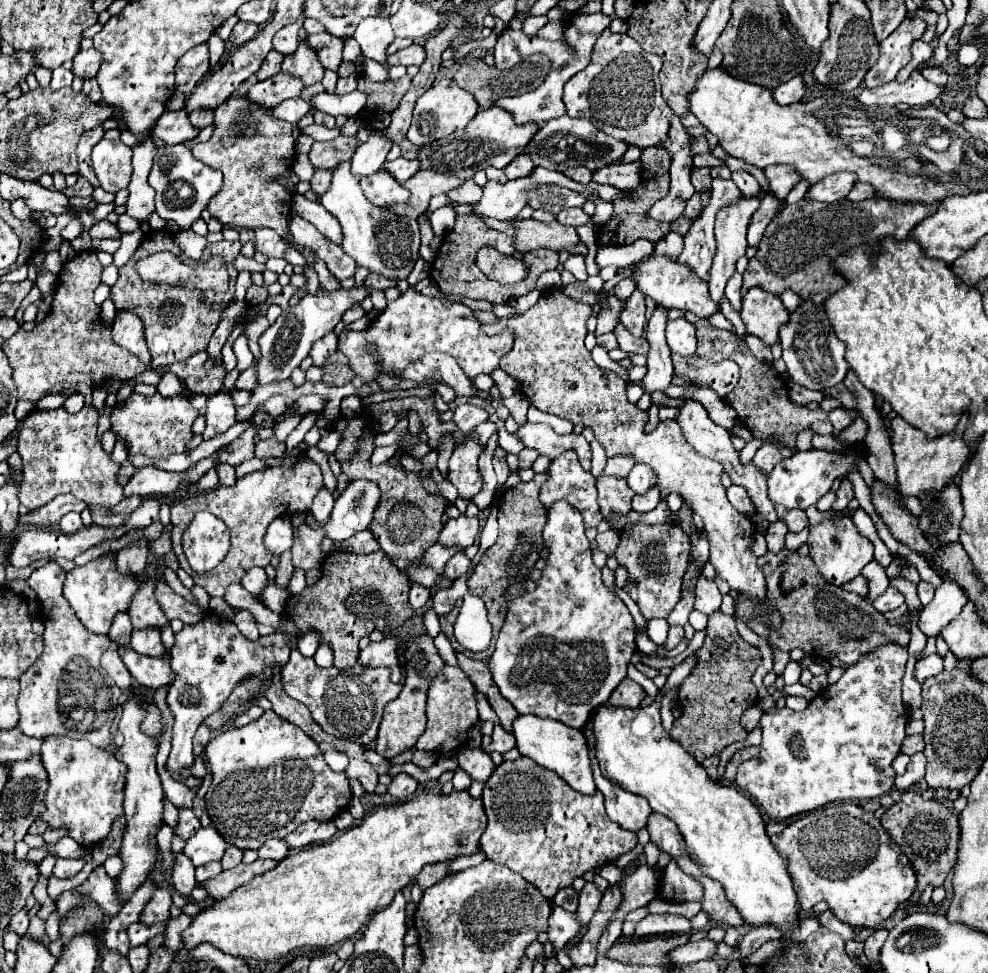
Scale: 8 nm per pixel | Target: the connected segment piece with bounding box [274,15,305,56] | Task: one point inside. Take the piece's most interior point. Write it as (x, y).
(286, 40)

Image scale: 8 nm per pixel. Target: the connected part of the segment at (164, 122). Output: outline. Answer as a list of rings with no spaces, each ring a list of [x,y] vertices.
[[[178,110],[178,112],[166,112],[158,118],[156,128],[152,130],[152,134],[160,140],[164,140],[166,144],[178,144],[178,142],[188,142],[194,140],[198,136],[198,128],[190,124],[188,120],[188,112],[186,110]]]

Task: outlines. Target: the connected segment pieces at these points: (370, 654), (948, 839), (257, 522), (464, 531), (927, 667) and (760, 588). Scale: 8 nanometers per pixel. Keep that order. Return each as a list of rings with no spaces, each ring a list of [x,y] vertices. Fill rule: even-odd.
[[[390,636],[390,638],[384,638],[380,642],[370,642],[358,656],[358,660],[364,664],[364,666],[388,666],[392,670],[392,680],[394,682],[400,682],[402,680],[402,668],[400,668],[400,662],[398,662],[398,646],[400,646],[400,640]]]
[[[906,790],[902,792],[902,800],[884,812],[880,822],[888,830],[890,838],[904,850],[904,854],[914,864],[914,870],[918,874],[918,890],[914,892],[912,900],[918,900],[928,884],[942,886],[948,872],[956,864],[956,852],[960,842],[960,824],[954,812],[948,810],[942,802],[924,800],[920,794]]]
[[[300,454],[300,456],[286,456],[274,468],[258,470],[258,472],[244,476],[232,488],[218,486],[214,490],[200,490],[200,492],[188,494],[188,498],[182,498],[172,504],[172,526],[174,526],[172,528],[172,544],[174,544],[172,550],[178,556],[180,566],[194,578],[194,582],[198,586],[202,586],[210,596],[222,596],[224,590],[232,582],[240,582],[242,576],[250,568],[254,568],[254,566],[264,568],[270,564],[272,554],[264,548],[264,542],[262,542],[268,524],[278,516],[290,514],[290,506],[294,506],[294,514],[308,512],[312,506],[312,500],[320,488],[322,488],[320,466],[316,462],[312,462],[308,456]],[[200,510],[208,510],[214,516],[218,516],[232,532],[232,548],[230,548],[228,556],[224,558],[224,562],[220,566],[216,566],[212,572],[204,572],[204,574],[194,572],[190,568],[190,564],[186,564],[186,556],[182,552],[182,542],[180,542],[182,532],[188,528],[190,520]]]
[[[460,516],[456,520],[448,520],[442,528],[442,534],[440,534],[440,540],[442,544],[446,546],[452,546],[452,544],[460,544],[462,548],[466,546],[472,546],[476,536],[478,536],[478,518],[468,518],[468,516]]]
[[[930,654],[930,656],[926,656],[924,660],[916,662],[916,668],[914,668],[914,680],[922,684],[926,678],[936,676],[936,674],[940,674],[942,670],[944,670],[942,658],[940,658],[938,654]]]
[[[550,288],[542,292],[538,304],[528,312],[498,318],[494,324],[483,324],[481,330],[488,336],[496,335],[504,328],[516,332],[514,348],[500,360],[500,370],[520,384],[530,406],[542,412],[552,412],[572,424],[592,428],[608,456],[628,454],[636,462],[652,466],[658,474],[662,496],[670,492],[682,494],[684,504],[704,520],[704,530],[710,540],[710,562],[716,568],[716,574],[728,582],[734,592],[744,594],[746,600],[760,606],[766,600],[766,582],[756,564],[756,554],[752,552],[754,524],[728,502],[726,488],[720,482],[722,466],[700,456],[686,442],[678,422],[674,420],[666,420],[658,424],[656,430],[646,432],[644,426],[648,414],[626,398],[626,382],[618,374],[596,366],[586,350],[584,338],[588,334],[588,318],[588,304],[572,300],[562,292],[562,288]]]

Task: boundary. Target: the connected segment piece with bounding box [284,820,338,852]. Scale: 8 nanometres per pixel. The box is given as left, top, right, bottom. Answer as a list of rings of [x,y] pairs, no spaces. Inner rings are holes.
[[[310,820],[310,822],[298,826],[284,840],[290,844],[292,852],[298,852],[298,850],[302,850],[308,844],[322,844],[322,842],[332,840],[336,836],[336,832],[338,832],[338,828],[336,828],[336,824],[332,820],[330,822]]]

